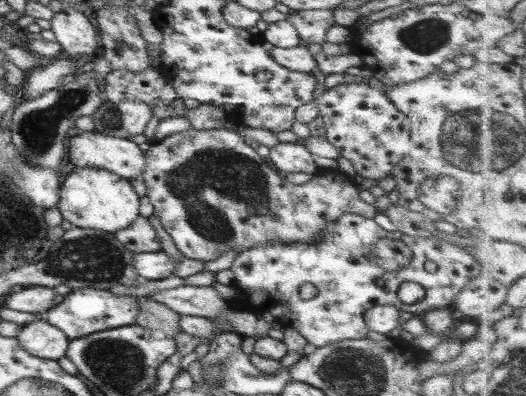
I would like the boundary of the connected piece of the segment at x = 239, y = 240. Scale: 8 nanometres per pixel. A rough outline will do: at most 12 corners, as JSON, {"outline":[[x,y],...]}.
{"outline":[[242,136],[152,143],[139,178],[184,256],[316,243],[379,212],[351,178],[290,184]]}

